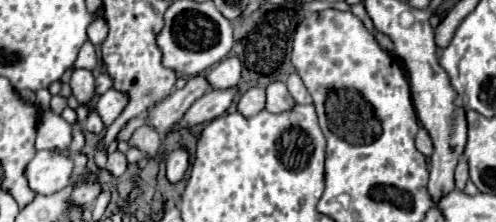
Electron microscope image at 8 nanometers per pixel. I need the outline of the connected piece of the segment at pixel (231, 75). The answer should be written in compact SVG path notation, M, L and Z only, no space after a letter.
M224 58L216 66L212 66L206 72L206 80L210 84L210 90L226 90L238 84L240 80L240 60L238 58Z

